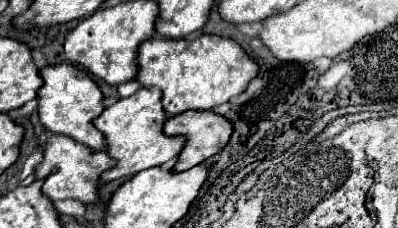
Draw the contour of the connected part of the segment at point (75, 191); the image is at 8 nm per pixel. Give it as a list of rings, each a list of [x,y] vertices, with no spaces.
[[[52,134],[44,146],[44,160],[36,168],[35,177],[44,179],[42,192],[48,198],[52,198],[52,202],[72,198],[72,200],[80,200],[82,204],[98,204],[100,202],[98,186],[100,186],[102,170],[108,170],[112,166],[114,162],[104,150],[88,154],[88,148],[84,148],[80,142],[74,142],[72,138],[66,136]]]

